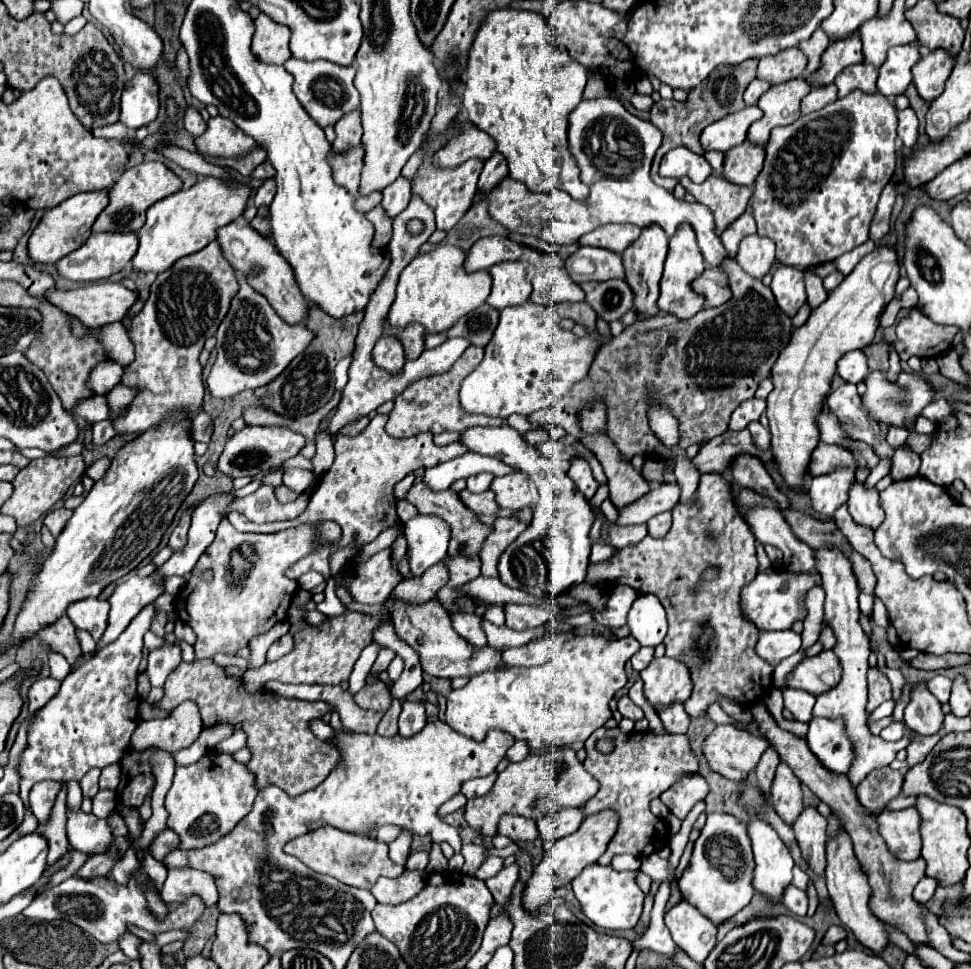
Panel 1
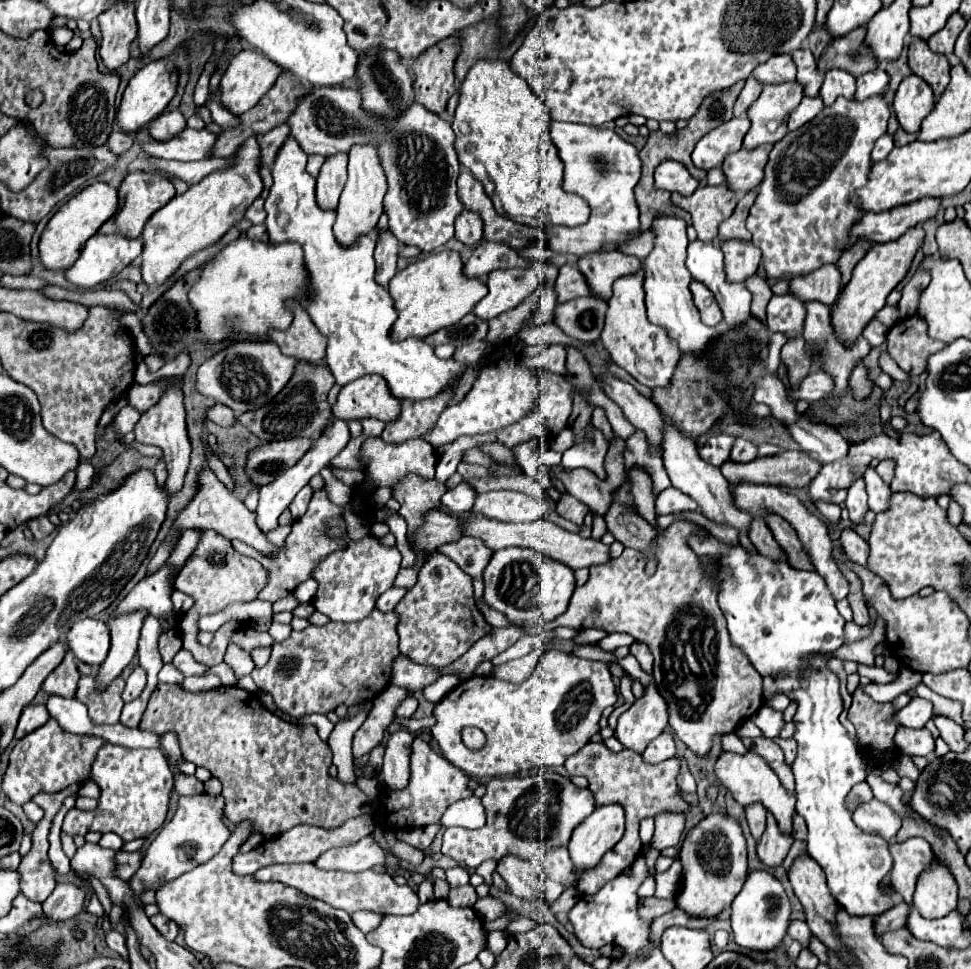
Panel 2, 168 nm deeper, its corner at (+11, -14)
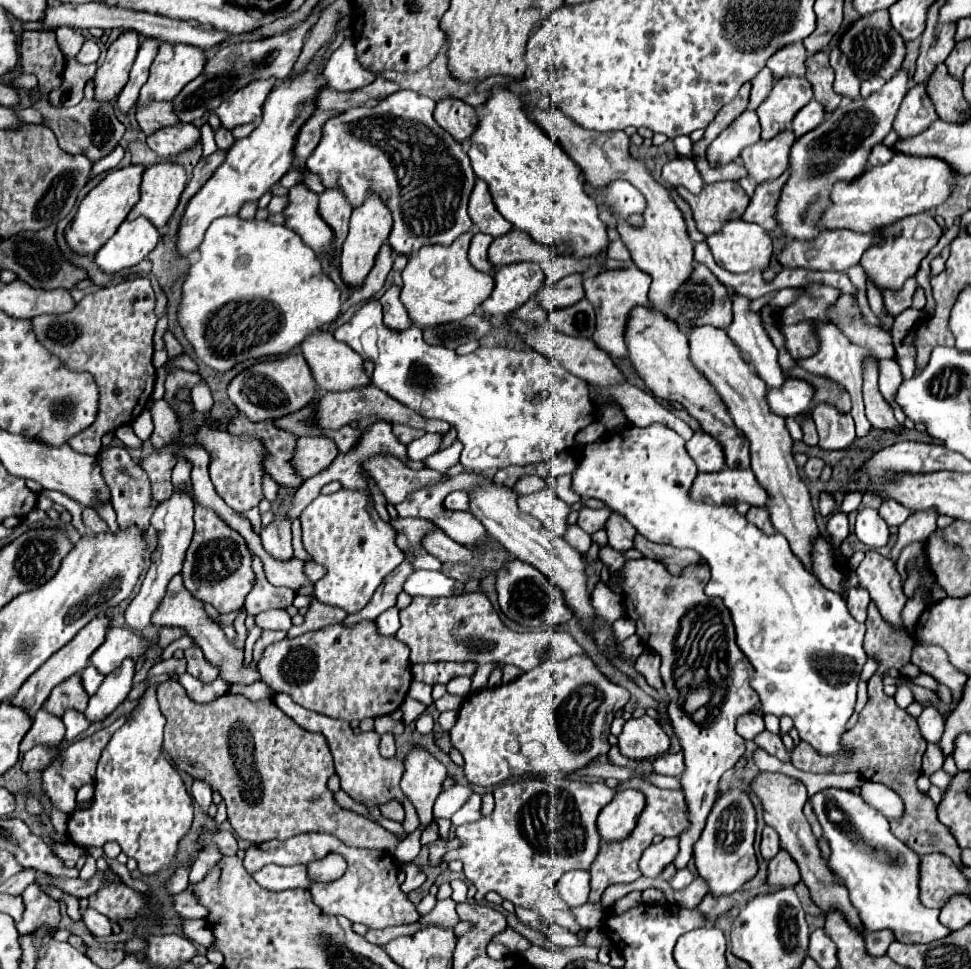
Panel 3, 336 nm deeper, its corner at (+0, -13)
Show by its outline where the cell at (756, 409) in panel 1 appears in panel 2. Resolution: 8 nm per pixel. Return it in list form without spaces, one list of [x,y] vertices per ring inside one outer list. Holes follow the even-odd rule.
[[[731,434],[713,436],[713,438],[699,450],[699,456],[701,456],[703,460],[707,460],[709,464],[713,464],[713,466],[721,466],[725,460],[729,460],[731,446],[733,446],[735,440],[737,440],[737,436],[731,436]]]

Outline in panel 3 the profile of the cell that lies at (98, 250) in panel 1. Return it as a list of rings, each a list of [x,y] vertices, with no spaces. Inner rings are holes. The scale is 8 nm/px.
[[[146,219],[124,221],[112,239],[96,253],[96,263],[104,273],[116,273],[140,263],[160,241],[158,229]]]

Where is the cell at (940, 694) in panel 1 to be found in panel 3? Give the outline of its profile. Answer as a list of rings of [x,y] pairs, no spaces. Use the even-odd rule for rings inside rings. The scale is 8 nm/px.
[[[926,707],[922,711],[922,715],[918,717],[918,727],[928,743],[940,743],[940,737],[944,733],[944,719],[938,715],[938,711],[934,711],[934,707]]]

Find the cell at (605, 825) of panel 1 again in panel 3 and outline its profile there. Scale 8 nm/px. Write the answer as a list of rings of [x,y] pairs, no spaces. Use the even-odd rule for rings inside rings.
[[[624,789],[598,815],[598,831],[604,841],[622,841],[636,827],[636,821],[646,805],[642,791]]]

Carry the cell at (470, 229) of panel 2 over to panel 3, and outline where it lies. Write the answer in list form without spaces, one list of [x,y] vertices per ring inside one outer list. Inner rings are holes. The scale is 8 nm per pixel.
[[[476,233],[472,237],[472,243],[470,243],[468,259],[470,259],[472,267],[482,271],[482,273],[490,273],[492,271],[492,263],[488,261],[488,247],[490,247],[490,243],[492,243],[492,237],[490,235],[482,235],[482,233]]]

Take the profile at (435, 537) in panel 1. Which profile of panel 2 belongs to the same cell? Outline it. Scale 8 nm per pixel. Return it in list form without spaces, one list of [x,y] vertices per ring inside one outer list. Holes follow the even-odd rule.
[[[397,586],[389,588],[383,596],[379,596],[379,600],[377,600],[377,608],[379,608],[381,612],[395,610],[395,606],[399,604],[399,600],[401,600],[407,592],[409,592],[409,588],[397,588]]]

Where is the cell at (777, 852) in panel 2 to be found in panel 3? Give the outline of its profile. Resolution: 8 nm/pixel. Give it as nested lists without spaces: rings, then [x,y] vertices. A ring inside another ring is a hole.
[[[778,851],[778,855],[768,863],[768,885],[770,893],[776,893],[786,887],[794,887],[800,881],[800,871],[794,859],[786,855],[786,851]]]

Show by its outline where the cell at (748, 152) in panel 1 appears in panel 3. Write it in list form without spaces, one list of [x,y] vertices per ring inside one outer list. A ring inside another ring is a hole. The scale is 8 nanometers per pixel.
[[[786,127],[786,131],[778,133],[770,141],[758,141],[756,145],[746,147],[742,151],[742,161],[748,171],[748,177],[758,185],[762,181],[774,181],[788,169],[790,147],[796,141],[794,131]]]

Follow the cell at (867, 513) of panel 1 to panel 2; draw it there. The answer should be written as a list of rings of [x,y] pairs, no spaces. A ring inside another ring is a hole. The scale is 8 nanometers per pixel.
[[[845,528],[841,532],[841,538],[839,538],[841,546],[845,548],[849,560],[855,560],[859,564],[865,564],[867,562],[867,556],[869,556],[869,544],[853,530],[853,528]]]

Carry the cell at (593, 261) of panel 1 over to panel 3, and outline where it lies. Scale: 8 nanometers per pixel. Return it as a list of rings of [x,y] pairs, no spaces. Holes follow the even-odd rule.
[[[580,273],[568,275],[568,277],[560,279],[558,283],[544,287],[540,293],[534,295],[534,301],[546,313],[550,313],[554,309],[570,307],[570,305],[578,303],[580,299],[584,299],[584,287],[582,287],[582,275]]]

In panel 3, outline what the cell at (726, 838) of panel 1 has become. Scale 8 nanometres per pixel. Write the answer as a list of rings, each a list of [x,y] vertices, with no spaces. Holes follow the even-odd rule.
[[[740,789],[720,793],[706,819],[706,827],[698,843],[694,845],[696,869],[700,877],[710,885],[714,895],[734,893],[756,875],[758,863],[754,855],[754,831],[756,831],[756,811],[748,793]]]

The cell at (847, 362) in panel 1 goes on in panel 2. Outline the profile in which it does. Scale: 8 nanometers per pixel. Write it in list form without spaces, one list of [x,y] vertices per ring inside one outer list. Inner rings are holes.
[[[813,370],[799,386],[799,390],[789,390],[791,400],[807,400],[807,402],[817,402],[835,388],[835,378],[829,376],[823,370]]]

